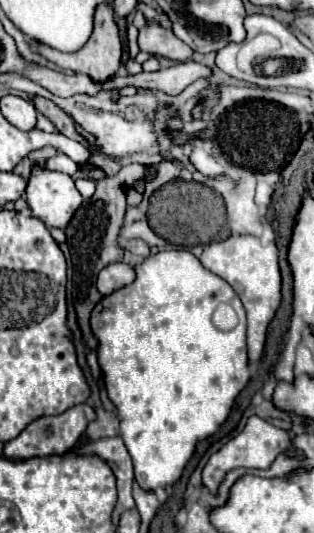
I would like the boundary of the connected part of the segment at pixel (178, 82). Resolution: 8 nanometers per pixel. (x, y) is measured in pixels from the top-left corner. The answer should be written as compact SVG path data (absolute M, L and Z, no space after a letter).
M184 62L176 64L158 72L140 72L136 76L116 76L116 86L128 86L134 84L136 88L150 88L150 90L162 90L170 96L178 96L184 88L188 88L192 82L200 78L208 78L212 70L204 64L196 62Z

